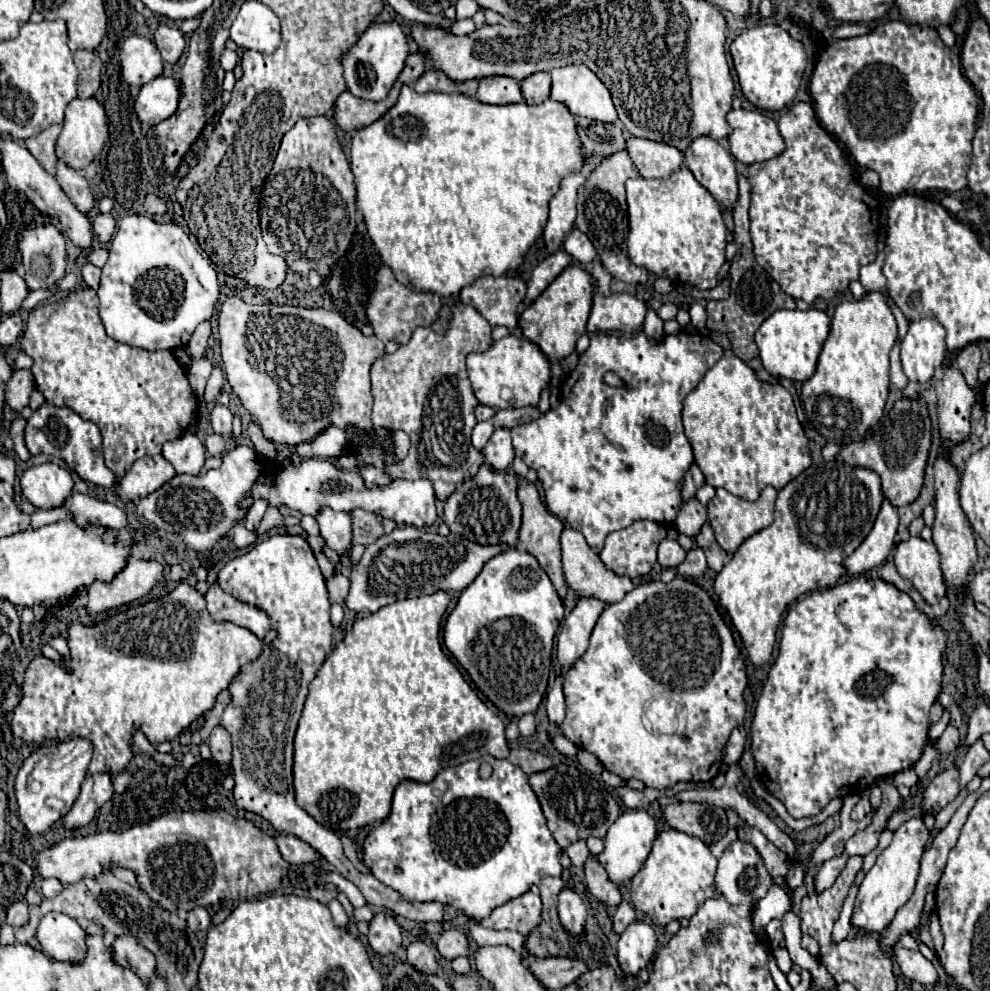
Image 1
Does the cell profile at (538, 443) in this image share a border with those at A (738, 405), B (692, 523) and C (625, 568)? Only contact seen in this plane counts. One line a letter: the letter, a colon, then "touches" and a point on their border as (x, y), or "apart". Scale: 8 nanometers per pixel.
A: touches (683, 402)
B: touches (677, 513)
C: touches (629, 525)

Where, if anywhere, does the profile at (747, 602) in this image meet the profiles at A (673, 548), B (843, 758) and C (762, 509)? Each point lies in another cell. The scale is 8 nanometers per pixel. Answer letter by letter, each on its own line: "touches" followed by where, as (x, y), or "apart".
A: apart
B: touches (792, 605)
C: touches (760, 529)

